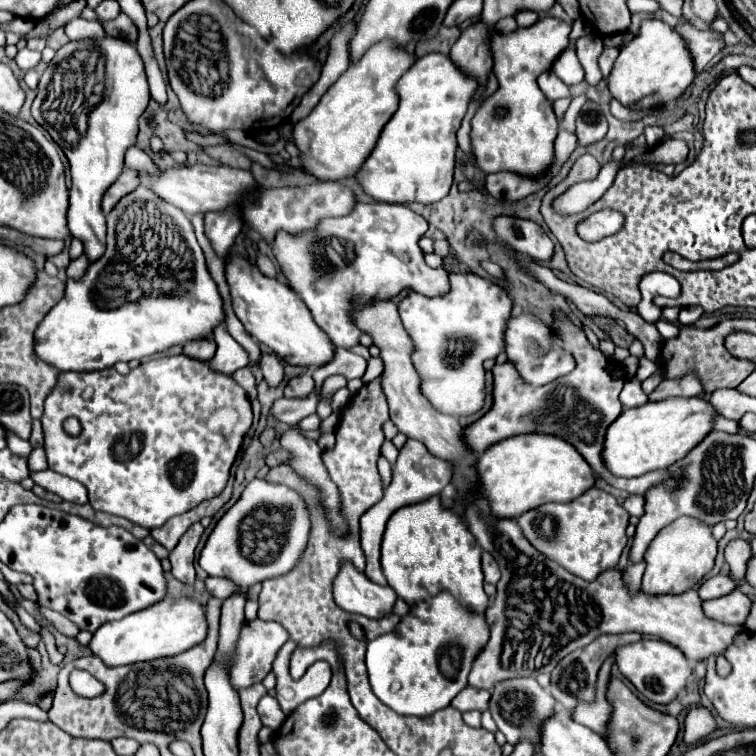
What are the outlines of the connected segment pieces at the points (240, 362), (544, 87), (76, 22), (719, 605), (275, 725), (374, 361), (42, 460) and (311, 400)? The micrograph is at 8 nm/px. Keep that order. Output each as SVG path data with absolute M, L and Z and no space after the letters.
M218 326L214 330L214 342L216 342L216 354L208 362L214 372L220 374L234 374L238 368L244 368L248 364L246 350L228 334L224 326Z
M544 72L538 78L538 86L544 92L544 96L548 100L558 100L558 98L570 98L568 86L554 74L554 72Z
M74 18L64 26L64 32L70 40L82 40L82 38L96 38L102 34L102 26L96 20L84 20Z
M736 588L736 592L730 592L728 596L704 602L702 610L712 620L742 626L746 616L748 616L748 612L750 612L750 606L752 606L750 598Z
M266 694L266 696L260 698L260 702L258 702L258 714L260 714L262 724L268 726L268 728L272 728L274 732L276 732L276 730L284 724L284 720L286 720L286 714L282 712L278 700L276 700L274 696L270 696L270 694Z
M370 357L367 361L367 370L362 377L364 384L379 377L383 372L383 361L380 357Z
M36 448L30 452L30 470L32 472L40 472L40 470L46 470L48 464L46 464L46 454L42 448Z
M314 394L304 398L304 400L290 400L290 398L280 398L272 404L270 414L288 426L296 426L304 416L310 416L316 412L316 404L320 400L320 394Z

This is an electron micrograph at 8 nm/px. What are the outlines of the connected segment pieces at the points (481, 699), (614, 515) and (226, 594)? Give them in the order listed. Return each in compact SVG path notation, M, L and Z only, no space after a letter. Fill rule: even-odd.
M466 686L454 700L452 706L460 712L468 712L468 710L488 710L488 700L490 700L490 692L488 690L478 690L472 686Z
M590 488L582 496L574 498L566 504L542 504L534 510L520 514L516 520L530 540L530 544L540 550L550 560L556 560L568 572L584 578L594 580L600 572L614 568L620 560L622 550L626 548L626 526L628 526L628 512L616 502L616 498L604 490ZM546 518L554 520L554 534L546 536L542 530L542 522Z
M208 578L206 580L206 590L212 596L224 600L224 598L230 598L232 594L236 594L240 588L232 580L226 580L226 578Z

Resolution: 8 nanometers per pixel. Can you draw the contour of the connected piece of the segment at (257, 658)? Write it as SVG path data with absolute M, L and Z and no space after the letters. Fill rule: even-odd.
M244 622L230 672L232 686L240 690L262 682L264 676L272 670L272 662L286 640L288 632L278 622Z

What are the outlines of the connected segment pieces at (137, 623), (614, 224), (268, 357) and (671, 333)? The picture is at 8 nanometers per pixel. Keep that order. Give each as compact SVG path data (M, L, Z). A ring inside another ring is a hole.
M164 598L140 612L128 614L124 620L104 624L94 632L90 648L96 656L110 666L124 666L134 662L146 662L156 658L176 656L186 652L188 648L198 646L206 640L208 622L206 622L206 608L200 600L194 598Z
M600 210L590 214L586 220L582 220L582 224L578 224L578 236L582 240L596 242L616 234L618 230L622 230L622 226L624 226L624 216L620 216L620 212Z
M264 354L260 360L260 370L264 374L264 380L268 382L268 386L278 386L282 382L284 376L284 366L282 362L274 356L274 354Z
M660 318L660 320L656 322L656 328L658 328L658 332L662 334L662 338L664 338L664 340L670 340L670 338L676 338L676 336L678 336L678 332L680 332L676 324L672 324L672 322L664 320L664 318Z

